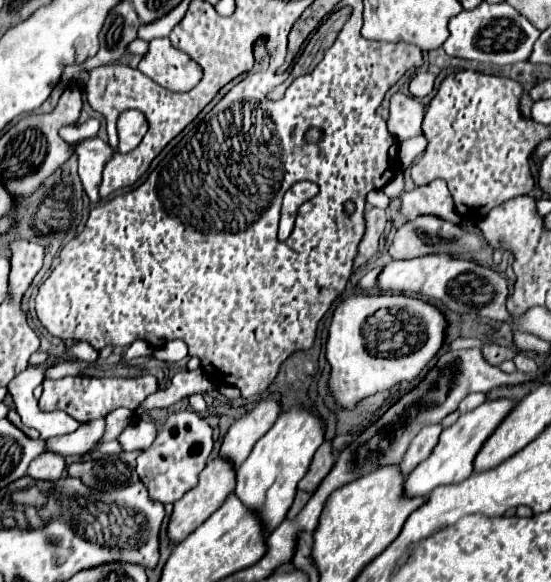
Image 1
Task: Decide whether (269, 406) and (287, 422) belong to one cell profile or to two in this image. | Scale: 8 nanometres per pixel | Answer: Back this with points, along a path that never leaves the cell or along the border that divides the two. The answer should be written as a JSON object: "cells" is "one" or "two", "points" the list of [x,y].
{"cells":"two","points":[[235,470],[248,459],[258,439],[268,433],[274,426],[280,413]]}

